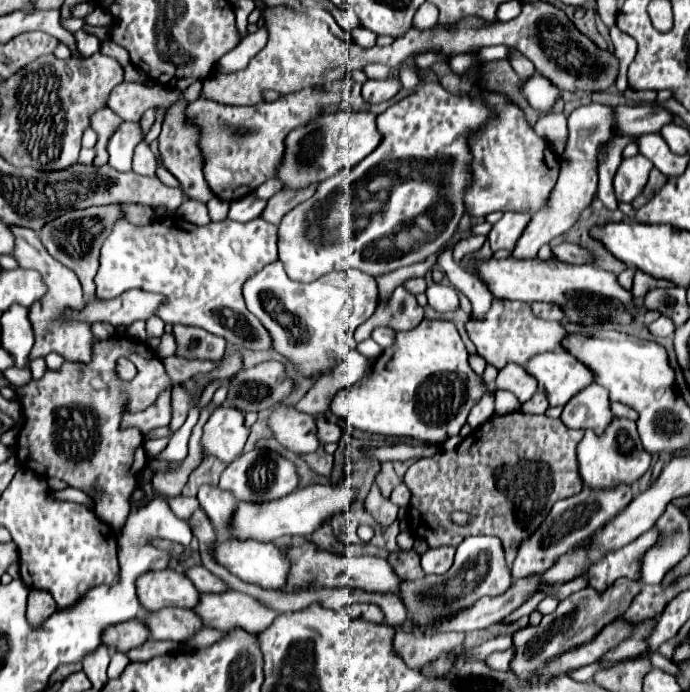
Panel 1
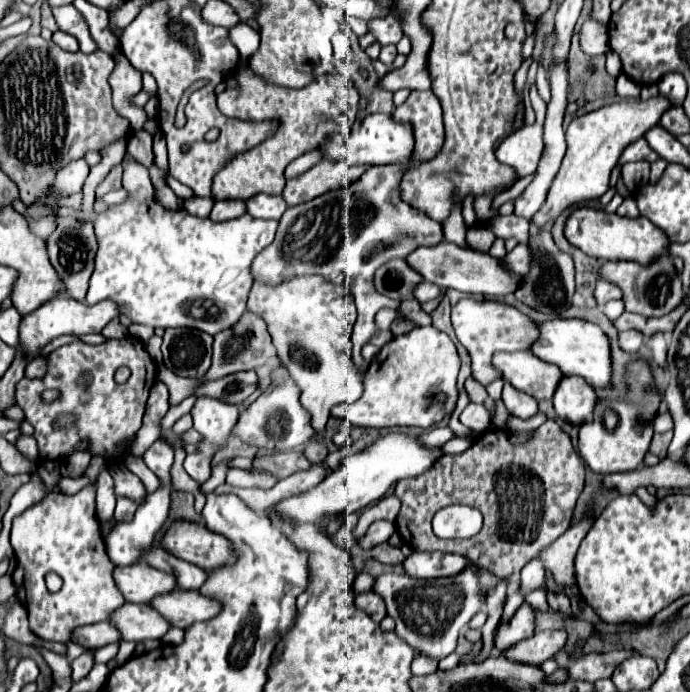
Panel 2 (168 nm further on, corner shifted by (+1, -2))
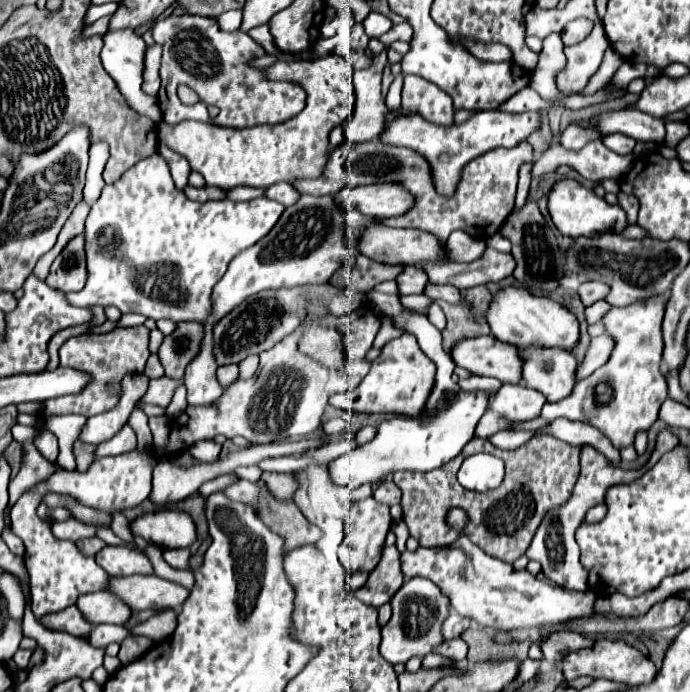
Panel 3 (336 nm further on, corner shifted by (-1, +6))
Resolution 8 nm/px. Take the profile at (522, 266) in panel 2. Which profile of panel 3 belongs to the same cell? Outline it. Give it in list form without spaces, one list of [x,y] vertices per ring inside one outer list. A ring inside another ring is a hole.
[[[487,247],[481,259],[471,263],[451,263],[451,265],[427,265],[423,269],[433,285],[453,285],[457,289],[467,289],[475,285],[485,285],[489,281],[501,281],[509,277],[515,269],[515,259],[511,253],[501,253]]]

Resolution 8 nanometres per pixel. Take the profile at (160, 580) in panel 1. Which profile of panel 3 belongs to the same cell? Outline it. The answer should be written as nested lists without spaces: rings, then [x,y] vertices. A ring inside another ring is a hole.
[[[103,547],[97,553],[99,565],[111,573],[111,577],[129,577],[129,575],[151,575],[153,565],[149,557],[141,551],[129,549],[129,547]]]

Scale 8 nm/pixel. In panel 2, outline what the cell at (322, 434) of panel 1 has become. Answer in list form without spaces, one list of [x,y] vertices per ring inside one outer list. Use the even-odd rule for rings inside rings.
[[[295,277],[281,285],[253,285],[247,301],[247,309],[259,313],[273,337],[277,357],[287,365],[291,377],[301,389],[301,403],[313,415],[315,437],[305,449],[305,457],[311,465],[323,465],[327,449],[321,443],[325,423],[333,405],[341,401],[357,401],[363,393],[363,369],[353,361],[353,323],[357,309],[353,295],[347,287],[323,281],[323,277]]]

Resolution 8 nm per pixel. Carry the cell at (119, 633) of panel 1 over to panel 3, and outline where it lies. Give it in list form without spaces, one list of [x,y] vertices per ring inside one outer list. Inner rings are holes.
[[[71,607],[71,609],[63,609],[59,613],[51,613],[47,617],[43,617],[43,623],[47,629],[53,629],[53,631],[65,631],[65,633],[71,633],[75,637],[87,637],[91,631],[93,631],[93,623],[89,623],[83,613],[77,609],[77,607]]]

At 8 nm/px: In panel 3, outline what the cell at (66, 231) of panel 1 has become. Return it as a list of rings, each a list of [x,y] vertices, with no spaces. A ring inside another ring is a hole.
[[[85,235],[73,237],[61,255],[51,265],[47,285],[63,293],[81,291],[87,281],[87,255],[85,255]]]

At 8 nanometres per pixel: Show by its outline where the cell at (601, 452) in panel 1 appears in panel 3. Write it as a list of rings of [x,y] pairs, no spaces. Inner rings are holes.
[[[651,297],[651,301],[629,307],[613,307],[603,317],[607,333],[617,341],[611,359],[593,375],[579,381],[571,397],[557,403],[545,403],[541,409],[541,419],[551,421],[555,417],[567,417],[573,421],[583,421],[599,429],[617,449],[633,445],[635,435],[639,431],[649,431],[649,427],[657,421],[659,407],[667,397],[667,381],[661,373],[663,313],[663,297]]]

